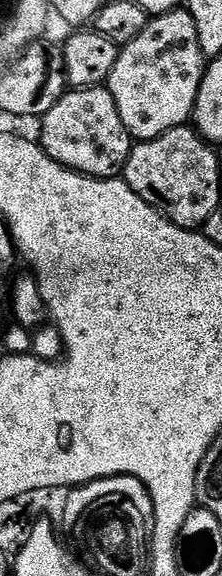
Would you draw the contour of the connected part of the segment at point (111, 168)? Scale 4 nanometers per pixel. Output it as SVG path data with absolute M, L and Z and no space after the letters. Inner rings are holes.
M104 86L67 91L66 95L60 98L60 102L56 102L56 106L52 106L52 110L48 110L48 114L41 117L40 124L42 124L42 136L40 135L42 149L56 162L97 180L112 180L123 175L130 157L132 141L124 122L120 122L116 101Z

